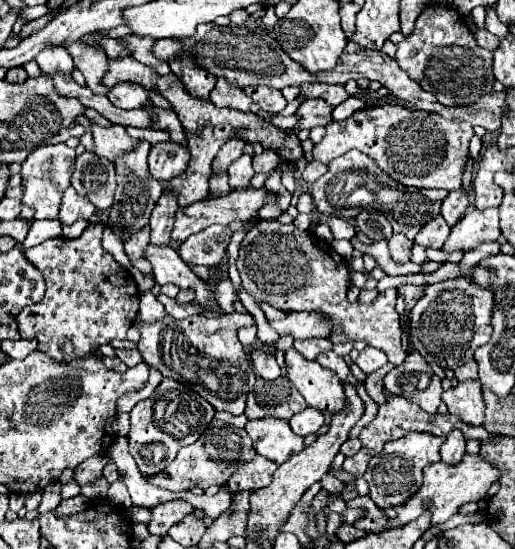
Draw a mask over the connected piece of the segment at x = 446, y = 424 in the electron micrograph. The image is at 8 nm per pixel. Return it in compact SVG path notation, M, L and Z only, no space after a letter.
M390 396L390 398L386 398L384 404L378 406L378 412L376 412L374 420L362 428L362 432L360 432L360 436L358 436L360 442L362 442L362 450L360 450L356 456L346 458L342 468L344 468L346 472L354 474L354 476L362 476L362 474L366 472L366 468L368 468L368 462L370 462L378 452L382 452L384 442L398 440L398 438L402 438L402 436L406 436L406 434L410 434L410 432L426 432L426 434L434 434L434 436L446 436L446 434L448 434L450 430L454 430L454 428L460 428L462 434L464 434L464 438L474 438L474 440L488 440L488 438L492 438L492 434L490 434L484 426L478 426L478 428L476 428L476 426L468 426L468 424L464 424L458 416L452 416L452 414L428 414L428 412L424 412L420 406L416 406L416 404L408 402L408 400L404 400L402 396Z

